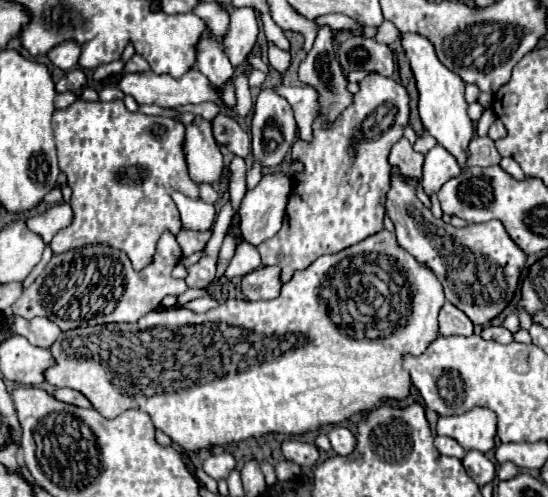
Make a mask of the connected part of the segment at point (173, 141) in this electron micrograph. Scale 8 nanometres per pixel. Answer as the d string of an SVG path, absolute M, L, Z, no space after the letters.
M78 98L68 108L54 112L52 130L58 148L60 172L66 174L68 186L72 190L70 204L74 210L72 224L52 238L54 254L66 252L70 248L80 248L82 244L106 242L112 248L126 252L136 270L148 266L156 252L156 242L160 234L164 230L178 234L182 228L180 214L176 212L176 204L170 194L178 190L188 198L198 198L198 186L190 180L184 158L186 126L176 122L174 118L128 112L122 100L86 102Z

